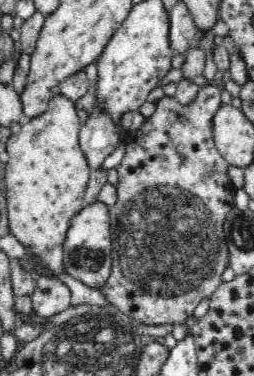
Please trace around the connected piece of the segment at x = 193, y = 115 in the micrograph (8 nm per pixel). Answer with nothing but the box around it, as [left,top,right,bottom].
[102,84,236,326]

